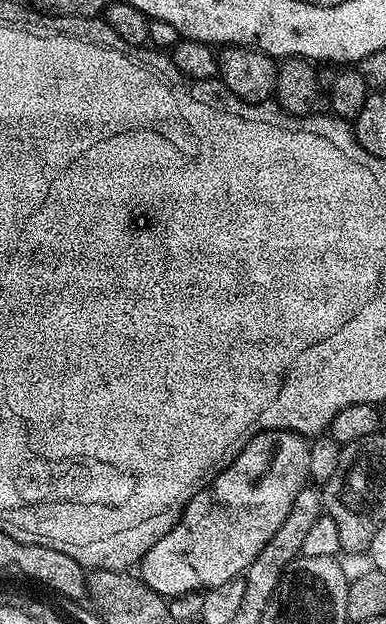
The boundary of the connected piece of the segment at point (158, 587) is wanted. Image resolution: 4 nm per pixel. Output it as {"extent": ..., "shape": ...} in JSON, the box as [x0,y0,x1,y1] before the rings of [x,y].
{"extent":[140,428,310,598],"shape":[[[284,428],[272,429],[256,434],[238,457],[214,479],[208,488],[200,490],[188,502],[182,516],[170,533],[165,534],[146,551],[140,561],[140,577],[165,598],[178,596],[181,592],[201,593],[207,588],[215,588],[228,580],[237,580],[268,546],[268,538],[280,530],[280,522],[288,518],[292,502],[302,488],[307,487],[310,467],[310,446],[307,437]]]}

